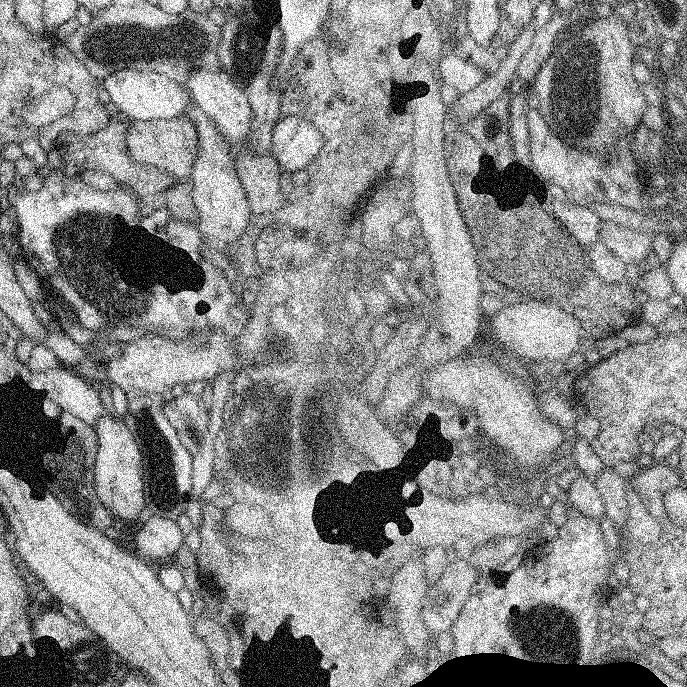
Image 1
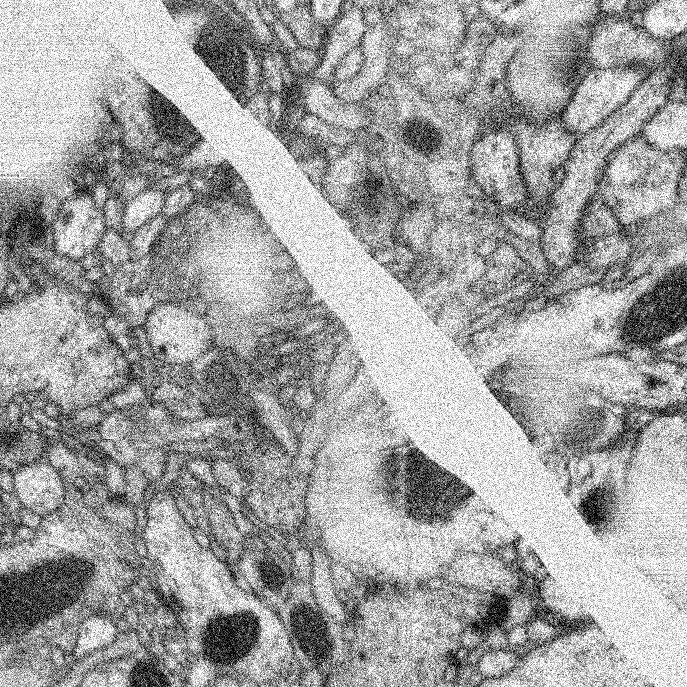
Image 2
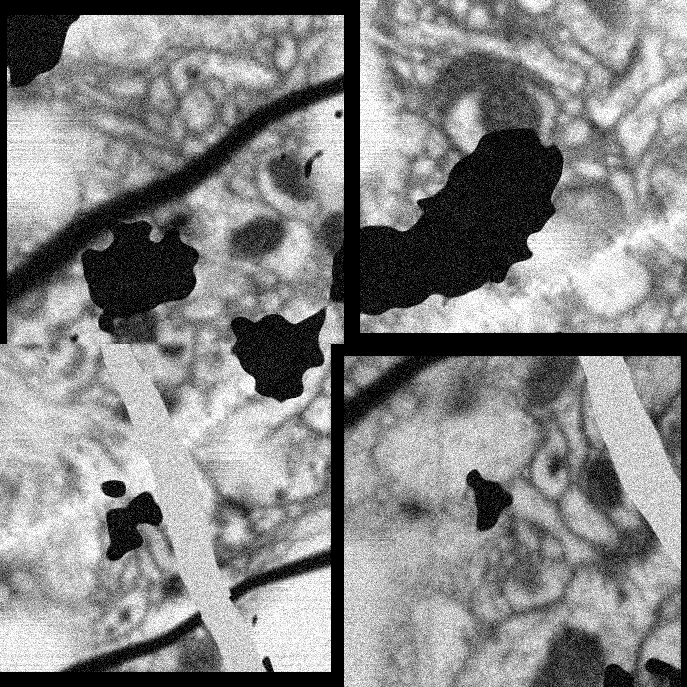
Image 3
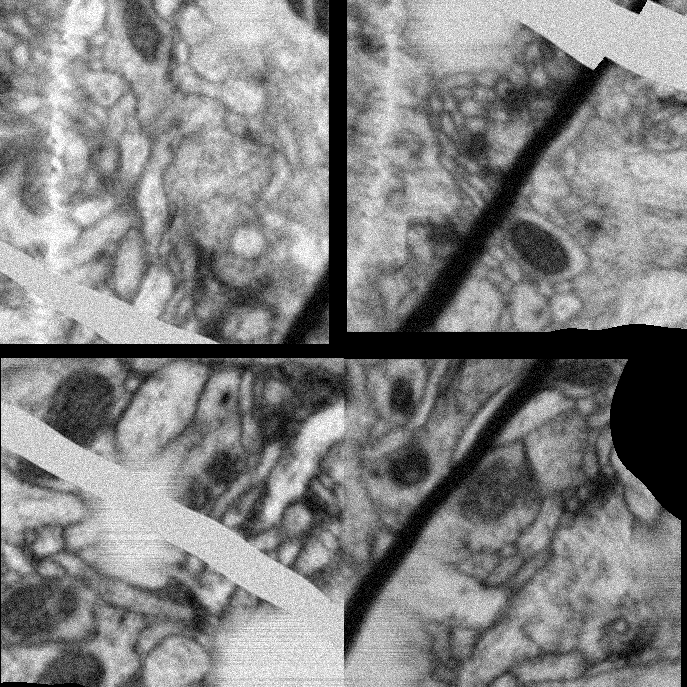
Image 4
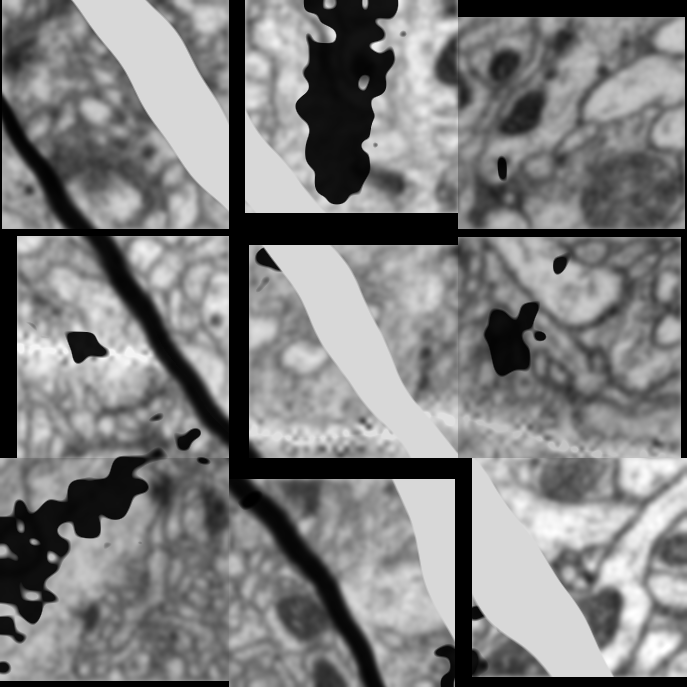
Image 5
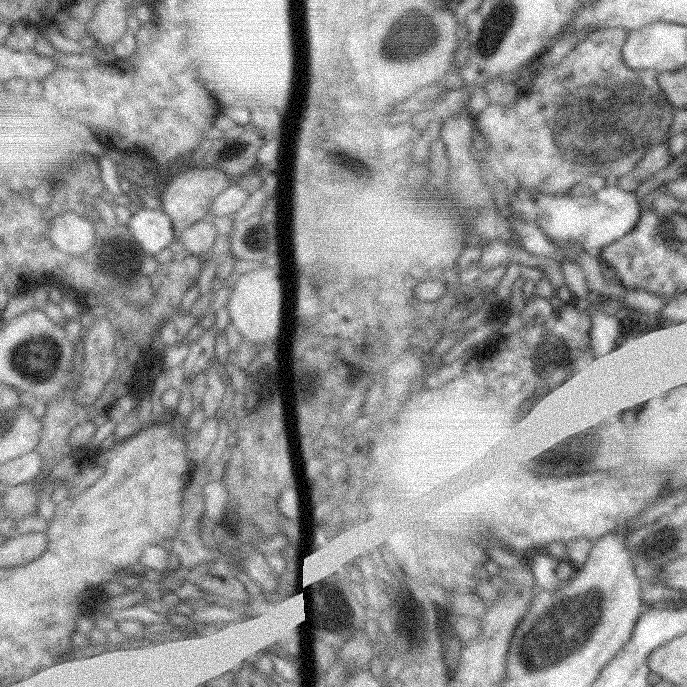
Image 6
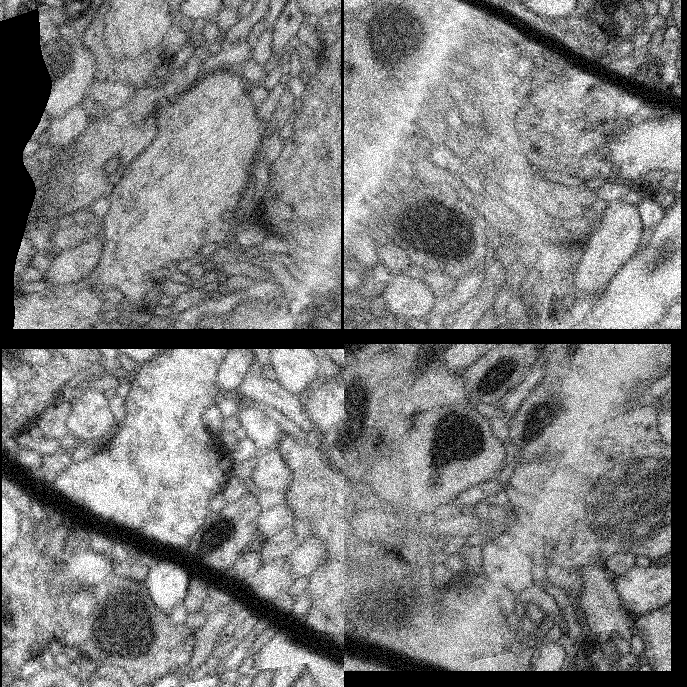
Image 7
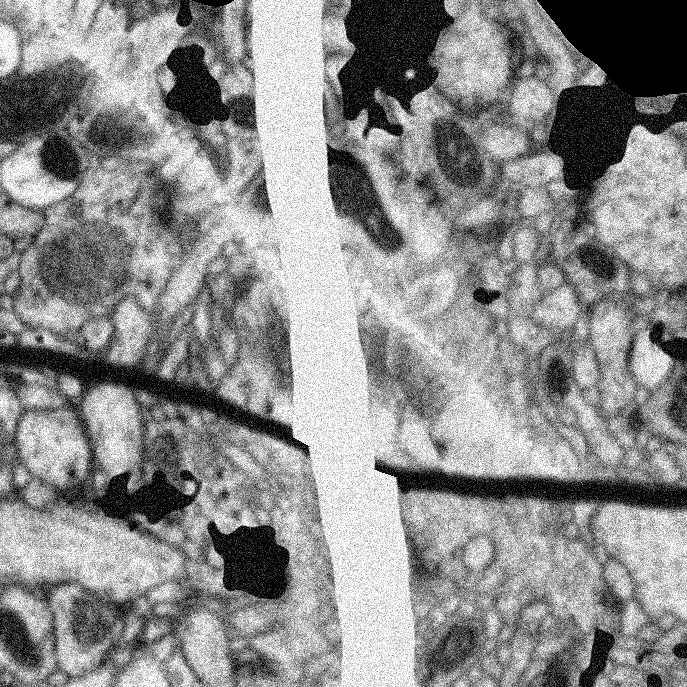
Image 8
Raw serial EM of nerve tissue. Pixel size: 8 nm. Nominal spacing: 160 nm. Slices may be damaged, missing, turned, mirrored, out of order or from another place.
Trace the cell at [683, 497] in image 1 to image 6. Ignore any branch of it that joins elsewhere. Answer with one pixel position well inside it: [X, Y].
[20, 549]

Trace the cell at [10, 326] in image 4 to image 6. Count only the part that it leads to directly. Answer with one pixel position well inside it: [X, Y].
[200, 236]

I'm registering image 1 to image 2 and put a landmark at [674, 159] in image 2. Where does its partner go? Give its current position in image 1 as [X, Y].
[128, 121]

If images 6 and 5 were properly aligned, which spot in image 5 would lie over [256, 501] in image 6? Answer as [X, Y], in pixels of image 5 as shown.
[240, 545]

